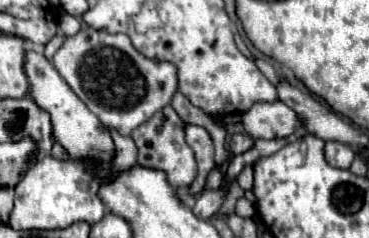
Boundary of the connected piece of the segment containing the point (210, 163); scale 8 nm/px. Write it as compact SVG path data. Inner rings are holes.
M187 124L185 126L185 138L187 144L193 148L195 158L197 158L197 166L199 166L199 174L191 186L191 196L197 196L203 192L203 184L207 174L215 168L215 160L213 160L213 140L209 136L209 132L201 126L193 126Z

